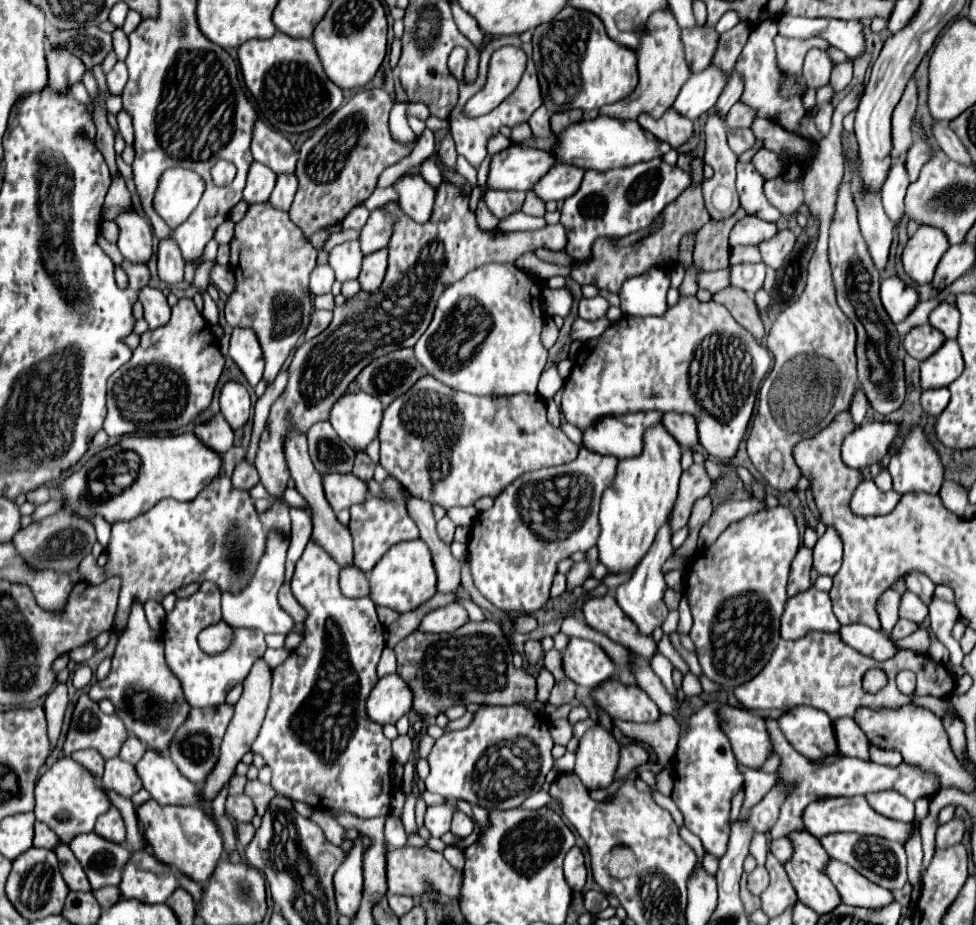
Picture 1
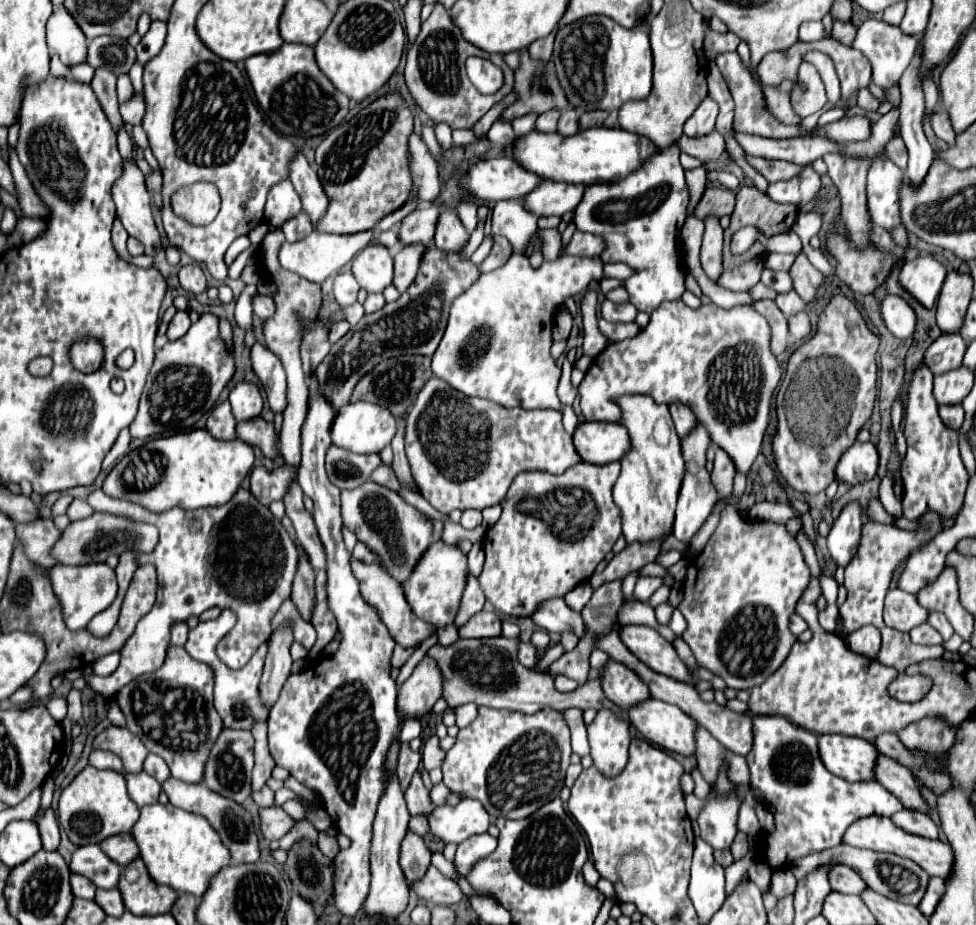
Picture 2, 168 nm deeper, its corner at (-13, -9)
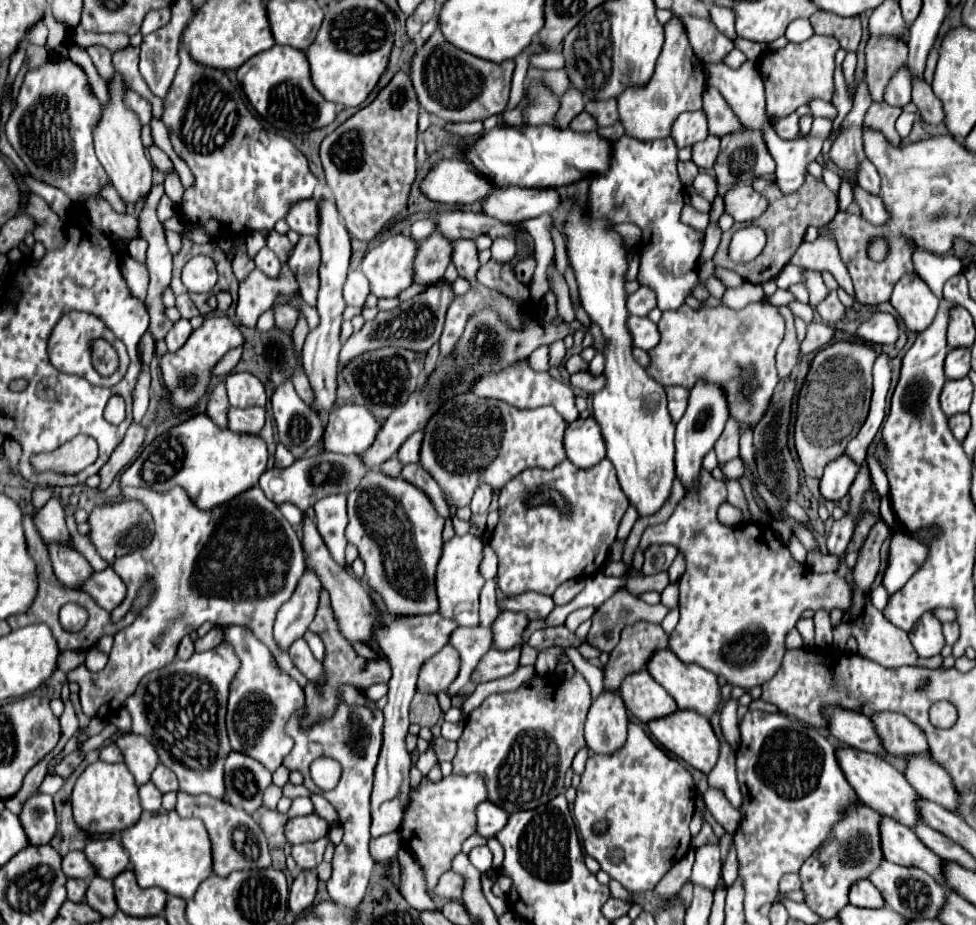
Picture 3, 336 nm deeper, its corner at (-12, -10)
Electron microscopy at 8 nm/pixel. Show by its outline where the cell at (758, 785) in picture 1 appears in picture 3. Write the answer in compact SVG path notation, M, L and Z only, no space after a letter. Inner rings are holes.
M708 786L708 790L704 792L704 802L708 806L708 810L714 814L714 818L722 824L722 828L732 834L734 828L738 828L740 824L740 812L734 810L730 806L730 802L726 800L724 792L714 788L714 786Z

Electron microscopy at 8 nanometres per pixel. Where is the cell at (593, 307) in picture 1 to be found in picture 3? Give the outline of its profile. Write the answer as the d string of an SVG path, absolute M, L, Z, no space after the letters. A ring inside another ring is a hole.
M638 288L634 294L628 296L628 314L632 316L646 316L654 306L656 300L646 288Z

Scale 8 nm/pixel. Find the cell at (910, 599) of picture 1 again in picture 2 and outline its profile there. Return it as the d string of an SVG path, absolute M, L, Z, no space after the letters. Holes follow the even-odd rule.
M937 611L929 615L927 623L929 623L929 625L933 625L933 627L943 635L943 639L945 639L945 641L953 635L953 627L951 627L951 623L945 619L945 615L941 615L941 613L937 613Z

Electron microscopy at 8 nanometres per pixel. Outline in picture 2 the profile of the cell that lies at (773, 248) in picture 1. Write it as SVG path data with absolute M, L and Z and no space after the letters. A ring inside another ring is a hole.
M805 253L797 255L797 261L791 267L791 277L795 283L795 291L805 303L813 303L819 287L825 283L825 277L809 263Z

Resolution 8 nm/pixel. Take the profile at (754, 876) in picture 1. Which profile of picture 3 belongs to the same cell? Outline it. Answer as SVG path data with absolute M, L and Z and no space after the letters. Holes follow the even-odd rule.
M786 874L780 880L780 892L792 892L792 890L800 890L800 878L798 878L798 874Z

